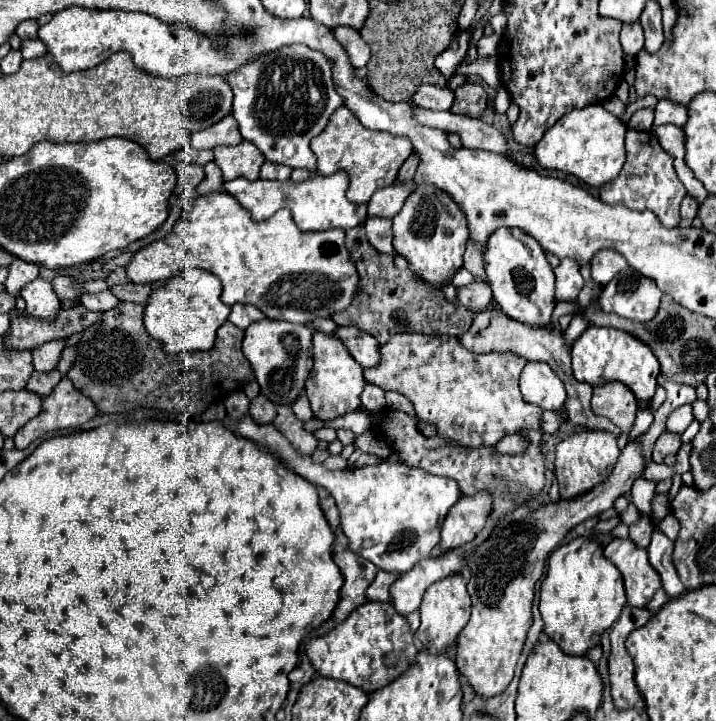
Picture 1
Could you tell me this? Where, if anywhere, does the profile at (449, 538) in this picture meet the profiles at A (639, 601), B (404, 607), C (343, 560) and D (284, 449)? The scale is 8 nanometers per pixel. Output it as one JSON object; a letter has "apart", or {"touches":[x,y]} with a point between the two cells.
{"A":"apart","B":{"touches":[450,550]},"C":"apart","D":{"touches":[444,519]}}

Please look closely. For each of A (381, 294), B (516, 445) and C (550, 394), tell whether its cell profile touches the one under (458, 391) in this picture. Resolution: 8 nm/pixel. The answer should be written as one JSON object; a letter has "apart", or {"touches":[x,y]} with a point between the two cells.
{"A":{"touches":[421,333]},"B":{"touches":[503,436]},"C":{"touches":[521,392]}}

